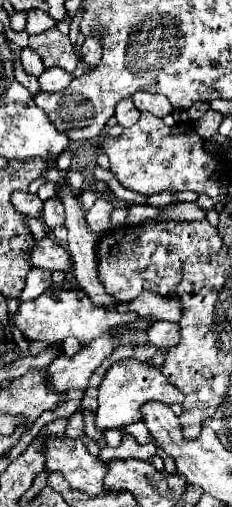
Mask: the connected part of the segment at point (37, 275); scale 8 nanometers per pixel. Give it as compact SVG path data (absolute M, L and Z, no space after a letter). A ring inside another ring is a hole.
M33 267L31 273L27 275L27 283L25 283L25 289L23 289L19 301L31 301L31 299L39 297L41 293L45 293L49 287L51 287L51 271Z

